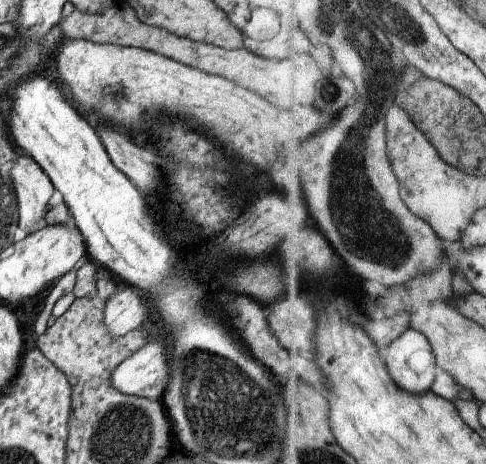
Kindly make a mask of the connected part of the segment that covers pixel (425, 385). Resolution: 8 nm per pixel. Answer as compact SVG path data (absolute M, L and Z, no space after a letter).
M408 328L388 347L380 350L393 376L409 390L422 393L432 390L443 372L433 341L419 329Z

